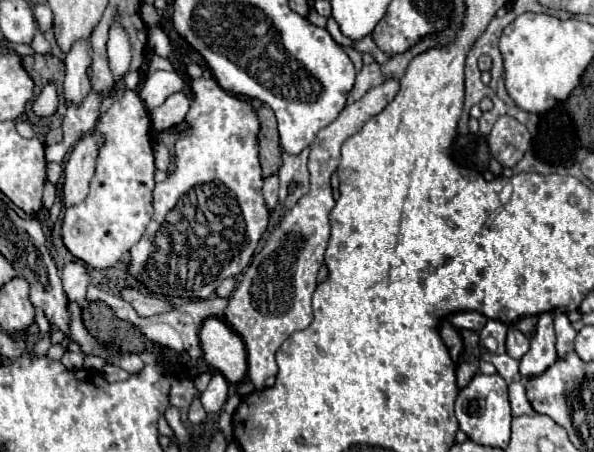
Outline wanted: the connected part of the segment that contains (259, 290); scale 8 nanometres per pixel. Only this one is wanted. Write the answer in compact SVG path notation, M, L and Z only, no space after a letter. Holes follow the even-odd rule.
M387 78L383 80L383 84L371 88L357 102L345 106L343 112L329 126L319 130L319 134L311 144L311 154L309 154L309 174L311 174L309 192L283 216L281 224L277 226L277 230L271 232L263 250L255 254L239 286L229 298L229 304L225 308L225 322L245 342L247 378L257 386L257 390L263 388L267 376L277 374L275 352L279 350L279 346L295 330L305 330L313 322L311 296L317 286L317 270L323 264L323 254L329 240L329 212L335 206L329 178L337 170L341 144L349 136L359 132L369 118L377 116L395 98L397 92L399 92L399 80ZM287 242L295 246L293 252L285 252L285 248L289 248Z

